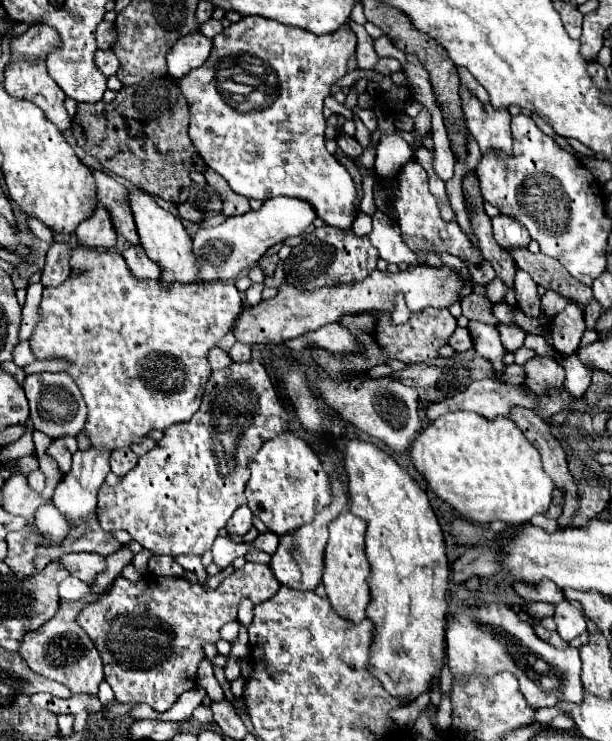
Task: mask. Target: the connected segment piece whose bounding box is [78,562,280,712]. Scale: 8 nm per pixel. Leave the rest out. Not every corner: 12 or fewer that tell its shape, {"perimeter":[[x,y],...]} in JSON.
{"perimeter":[[118,578],[78,614],[116,702],[166,712],[280,582]]}

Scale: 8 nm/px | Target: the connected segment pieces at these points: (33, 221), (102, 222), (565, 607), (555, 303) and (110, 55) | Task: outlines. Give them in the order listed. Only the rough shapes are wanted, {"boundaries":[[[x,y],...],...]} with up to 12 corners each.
{"boundaries":[[[28,216],[29,229],[51,244],[52,231],[34,217]],[[104,208],[76,228],[80,248],[112,248],[116,232]],[[570,600],[556,604],[558,634],[570,642],[586,632],[586,618]],[[546,290],[542,298],[542,312],[554,316],[560,312],[568,298]],[[98,50],[94,60],[106,76],[116,74],[120,62],[112,50]]]}

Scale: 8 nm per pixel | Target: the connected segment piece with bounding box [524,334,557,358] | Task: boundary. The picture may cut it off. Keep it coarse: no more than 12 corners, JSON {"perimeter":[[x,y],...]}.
{"perimeter":[[527,334],[524,346],[540,356],[557,356],[545,338]]}

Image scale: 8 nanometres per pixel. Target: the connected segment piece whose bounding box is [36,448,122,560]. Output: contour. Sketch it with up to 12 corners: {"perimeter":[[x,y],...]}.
{"perimeter":[[78,450],[52,496],[72,532],[38,556],[68,552],[108,556],[122,548],[96,520],[108,456]]}

